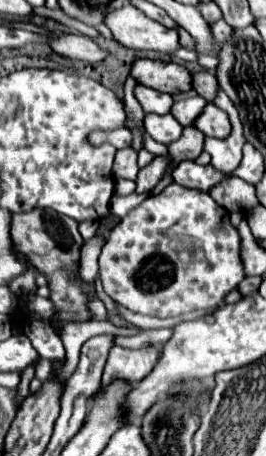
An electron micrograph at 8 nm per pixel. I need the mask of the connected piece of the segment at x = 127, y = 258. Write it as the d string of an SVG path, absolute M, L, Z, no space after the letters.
M170 183L160 195L156 197L148 197L146 201L142 201L136 209L132 209L108 235L106 245L102 247L102 255L100 255L100 281L102 287L106 291L108 297L112 297L118 305L140 313L140 315L150 315L150 317L176 317L176 315L184 315L184 313L192 313L198 309L210 309L210 307L218 307L226 293L230 293L238 281L244 279L244 269L242 269L242 259L238 257L240 253L240 237L236 233L236 229L230 225L230 217L228 211L224 207L220 207L216 201L212 201L212 197L206 191L198 191L198 189L186 189L178 183Z

